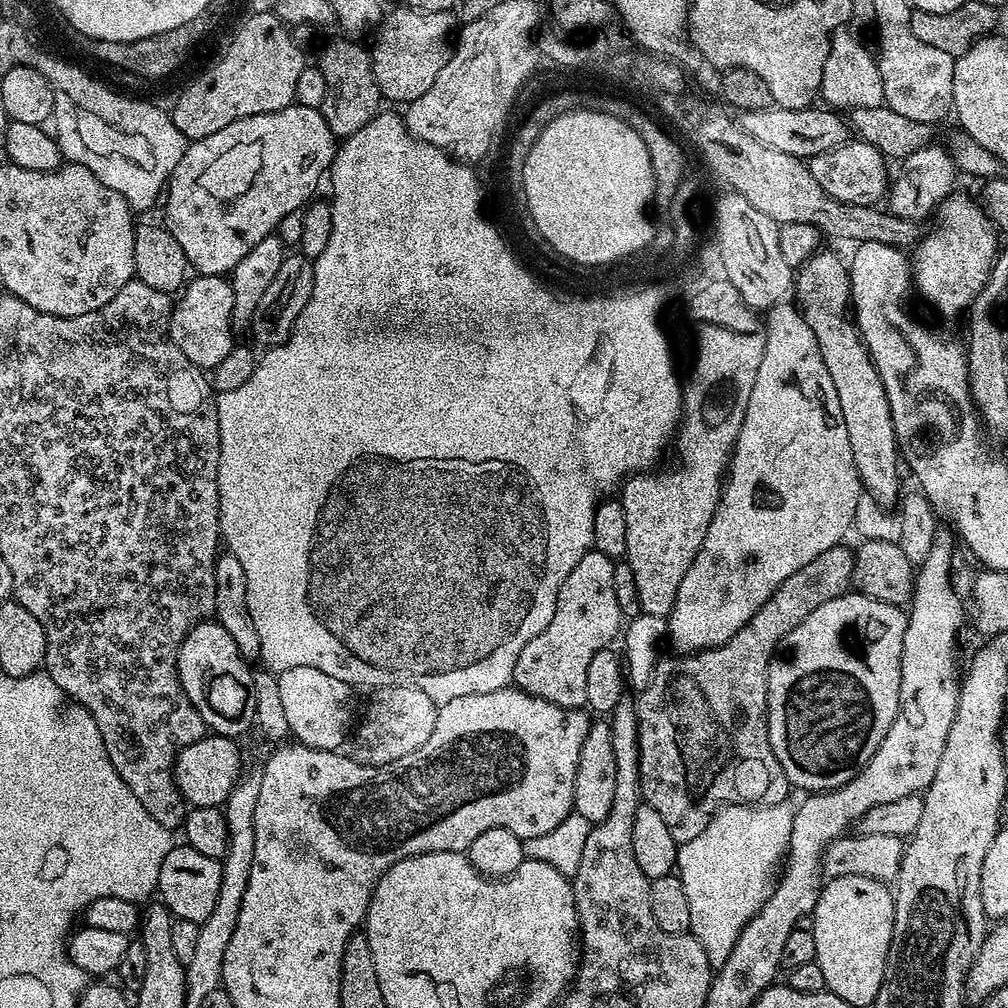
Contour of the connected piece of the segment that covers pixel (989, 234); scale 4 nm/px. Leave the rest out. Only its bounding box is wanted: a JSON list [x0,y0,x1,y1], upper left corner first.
[910,194,998,316]

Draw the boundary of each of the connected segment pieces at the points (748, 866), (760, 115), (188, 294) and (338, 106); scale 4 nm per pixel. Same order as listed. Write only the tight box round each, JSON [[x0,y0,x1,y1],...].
[[675,803,795,970],[738,106,850,161],[168,275,234,370],[318,39,382,138]]

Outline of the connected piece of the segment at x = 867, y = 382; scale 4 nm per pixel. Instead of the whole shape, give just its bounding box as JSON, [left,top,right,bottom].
[794,251,902,506]

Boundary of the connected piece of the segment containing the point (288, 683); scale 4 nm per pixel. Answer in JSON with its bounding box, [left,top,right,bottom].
[277,666,354,752]

